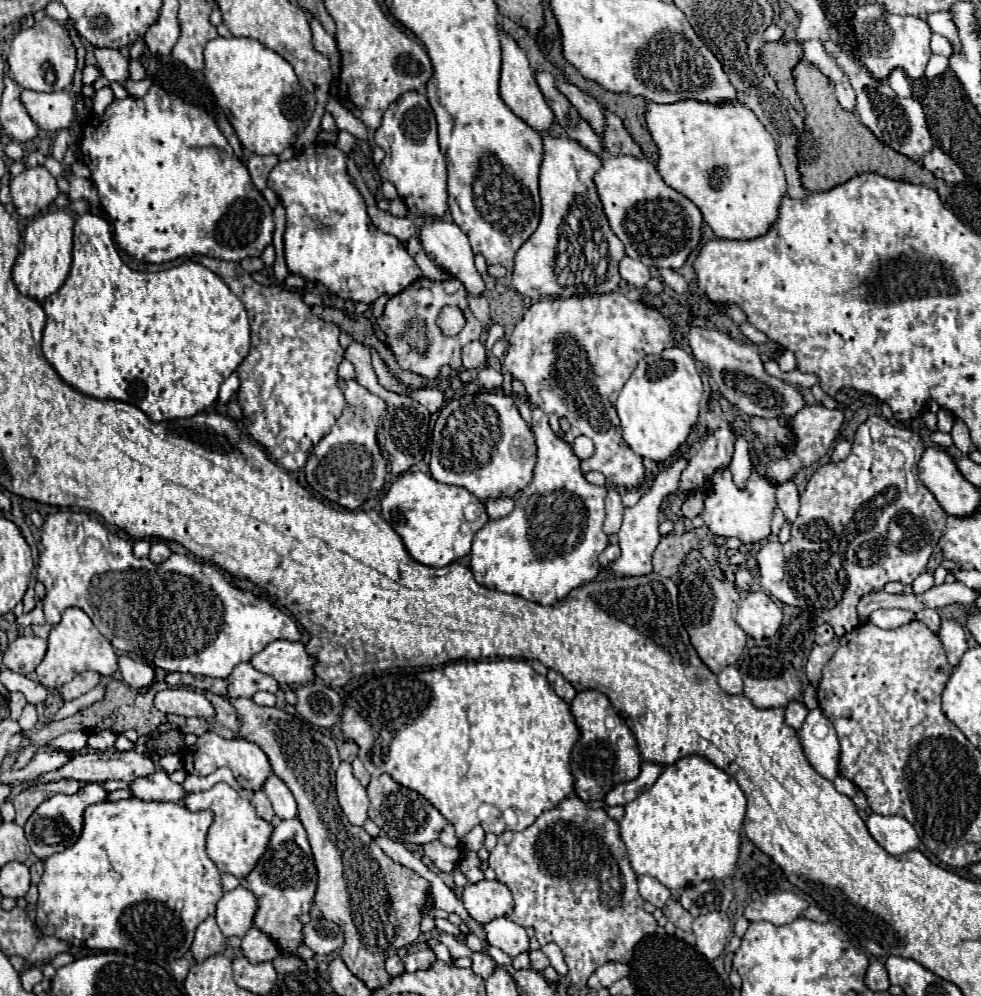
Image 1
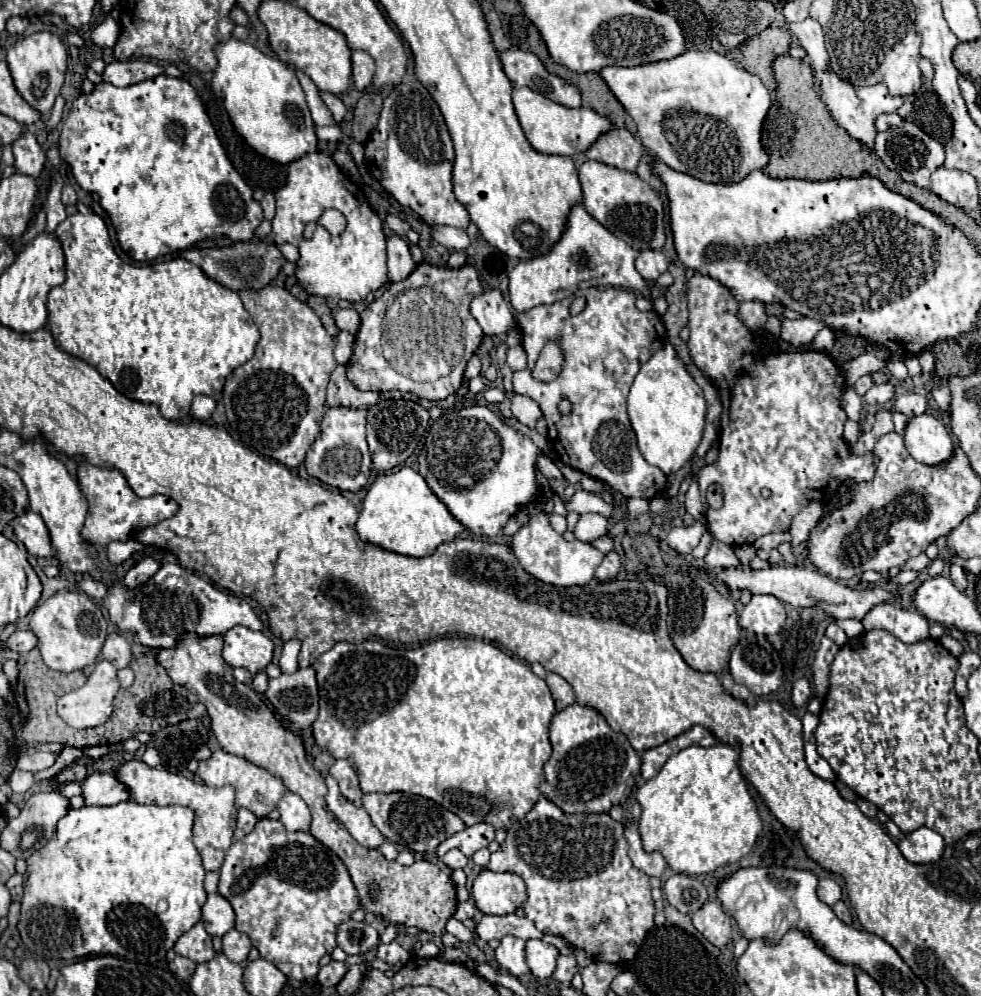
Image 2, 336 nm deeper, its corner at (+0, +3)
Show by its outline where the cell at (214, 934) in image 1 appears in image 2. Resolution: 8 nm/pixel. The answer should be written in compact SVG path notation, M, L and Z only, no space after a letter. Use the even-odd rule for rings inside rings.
M198 922L192 926L188 932L180 936L180 940L174 946L174 952L194 960L196 964L208 962L214 958L214 948L212 948L212 936L204 930L204 922Z

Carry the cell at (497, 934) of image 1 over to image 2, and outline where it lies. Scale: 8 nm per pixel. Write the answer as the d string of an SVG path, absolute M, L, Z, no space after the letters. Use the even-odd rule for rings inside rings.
M538 938L526 940L526 962L534 976L538 978L550 978L556 968L558 950L552 944L546 944Z

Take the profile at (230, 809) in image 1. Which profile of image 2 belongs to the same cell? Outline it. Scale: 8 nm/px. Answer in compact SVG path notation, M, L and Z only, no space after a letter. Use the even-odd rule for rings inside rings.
M128 760L120 766L116 772L118 780L122 780L130 792L132 798L138 804L156 804L156 806L188 806L196 812L196 824L194 824L194 844L204 860L204 868L220 870L222 862L226 858L228 848L234 842L234 830L236 830L236 804L234 804L234 788L222 786L212 788L206 784L198 784L186 776L170 774L168 770L156 770L146 766L142 760Z

